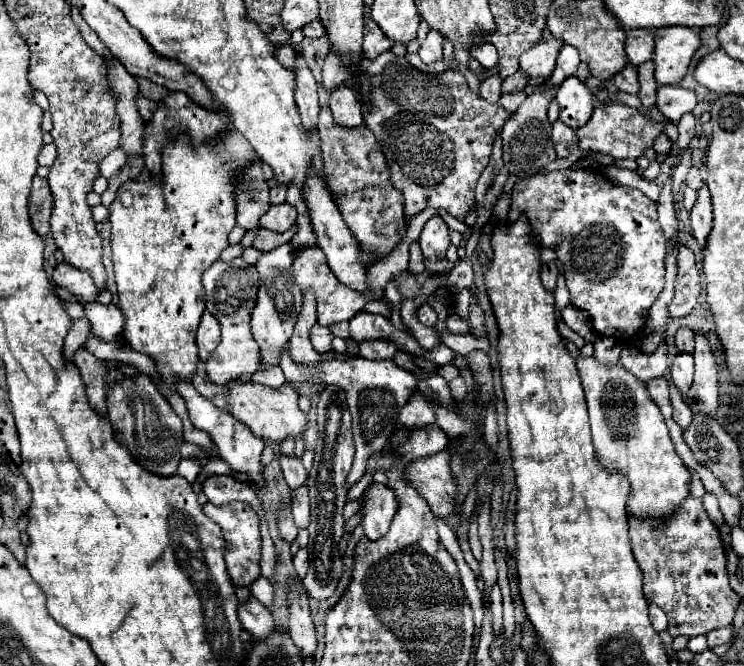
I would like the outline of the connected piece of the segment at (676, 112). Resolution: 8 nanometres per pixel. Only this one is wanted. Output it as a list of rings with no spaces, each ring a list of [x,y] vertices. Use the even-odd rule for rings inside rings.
[[[661,85],[657,89],[657,107],[673,123],[677,123],[683,117],[683,113],[693,111],[695,105],[697,105],[697,97],[689,89],[683,89],[679,85],[671,85],[671,87]]]

